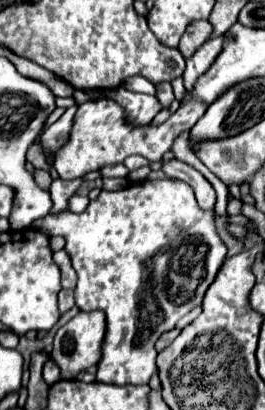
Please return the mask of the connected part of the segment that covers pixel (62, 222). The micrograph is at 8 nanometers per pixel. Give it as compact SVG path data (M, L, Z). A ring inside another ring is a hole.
M145 180L141 184L131 184L119 192L107 192L101 190L99 198L89 204L89 208L83 214L63 212L61 216L45 216L39 222L33 224L33 228L45 228L51 236L61 234L67 240L67 254L73 260L73 268L79 276L77 288L75 288L75 300L79 310L93 312L103 310L107 318L107 332L101 344L101 360L97 362L97 374L95 378L99 382L107 384L149 384L151 376L157 372L155 366L155 340L175 328L177 320L191 312L195 306L201 306L203 294L209 288L209 284L215 280L219 268L225 262L227 248L221 242L221 238L215 232L215 212L203 212L197 206L195 194L189 184L181 180ZM183 246L205 246L205 258L203 258L203 270L201 266L195 266L195 270L189 272L191 284L171 284L169 272L171 272L171 260L175 258L177 250Z

